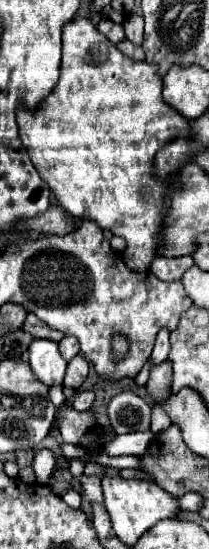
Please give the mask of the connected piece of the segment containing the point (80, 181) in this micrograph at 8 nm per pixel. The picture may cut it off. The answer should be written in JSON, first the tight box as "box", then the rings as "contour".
{"box":[17,16,189,270],"contour":[[[77,16],[77,18],[73,18],[71,22],[67,22],[63,26],[63,58],[61,58],[61,76],[59,76],[59,82],[55,84],[55,88],[51,90],[51,94],[41,104],[37,104],[35,108],[29,110],[29,106],[25,106],[23,102],[17,104],[17,126],[19,126],[21,142],[23,142],[25,150],[29,152],[33,166],[37,168],[37,172],[41,174],[41,178],[45,178],[45,182],[49,184],[49,188],[55,194],[57,202],[61,202],[61,206],[65,206],[65,210],[69,210],[73,216],[95,220],[101,228],[105,228],[105,230],[121,236],[126,242],[126,248],[123,251],[122,257],[129,270],[147,270],[149,264],[151,264],[151,260],[155,258],[155,238],[157,238],[157,232],[161,230],[161,218],[165,216],[167,202],[169,202],[169,196],[165,194],[165,190],[175,180],[175,176],[171,176],[167,180],[155,178],[153,176],[153,158],[155,158],[155,152],[165,142],[169,142],[177,134],[185,134],[189,130],[189,122],[185,118],[181,118],[171,106],[165,106],[165,102],[161,98],[161,78],[157,76],[155,66],[147,64],[147,62],[135,62],[135,60],[123,56],[117,50],[117,46],[111,44],[95,28],[95,24],[89,18]]]}

